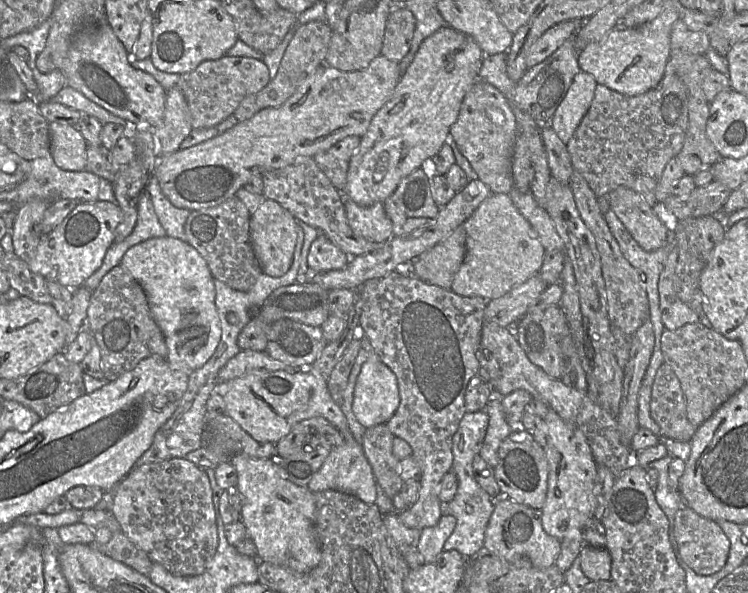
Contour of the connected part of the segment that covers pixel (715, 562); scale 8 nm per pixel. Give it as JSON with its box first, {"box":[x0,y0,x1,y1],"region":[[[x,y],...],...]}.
{"box":[674,506,730,576],"region":[[[684,506],[674,517],[674,536],[681,559],[697,575],[709,576],[725,566],[730,542],[717,522],[701,517],[688,506]]]}

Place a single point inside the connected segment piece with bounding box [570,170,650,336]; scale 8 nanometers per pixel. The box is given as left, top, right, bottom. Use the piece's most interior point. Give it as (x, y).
(627, 302)

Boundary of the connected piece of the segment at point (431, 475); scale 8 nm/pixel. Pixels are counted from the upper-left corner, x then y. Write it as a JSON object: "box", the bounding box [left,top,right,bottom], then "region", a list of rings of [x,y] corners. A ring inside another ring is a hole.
{"box":[357,270,487,530],"region":[[[396,270],[379,279],[371,279],[364,282],[357,290],[358,299],[360,301],[359,327],[361,335],[364,335],[375,353],[380,357],[381,361],[387,365],[396,375],[400,404],[394,415],[386,422],[387,427],[392,432],[394,437],[405,440],[412,448],[412,458],[418,463],[421,469],[421,478],[419,480],[420,490],[417,501],[403,512],[399,512],[400,521],[408,528],[422,530],[426,527],[435,526],[442,516],[444,504],[439,500],[440,482],[443,477],[452,470],[453,453],[452,440],[455,432],[458,429],[459,423],[466,413],[465,410],[465,391],[469,381],[478,374],[479,356],[481,350],[478,347],[481,343],[481,332],[483,324],[483,314],[487,301],[482,297],[464,297],[452,291],[452,289],[444,289],[423,282],[422,280],[407,274],[403,271]]]}

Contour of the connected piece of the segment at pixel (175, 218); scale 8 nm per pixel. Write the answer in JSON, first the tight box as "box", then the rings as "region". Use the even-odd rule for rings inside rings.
{"box":[146,174,191,242],"region":[[[152,174],[146,191],[149,192],[159,222],[166,231],[166,236],[187,242],[185,223],[191,210],[178,208],[163,194],[156,174]]]}

